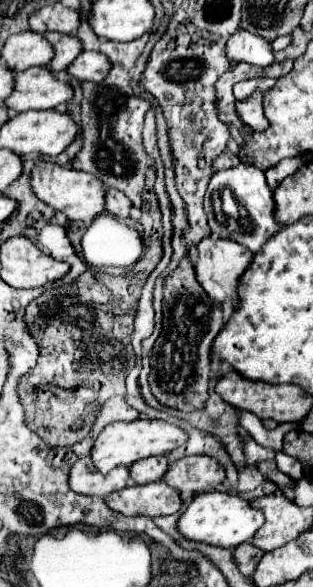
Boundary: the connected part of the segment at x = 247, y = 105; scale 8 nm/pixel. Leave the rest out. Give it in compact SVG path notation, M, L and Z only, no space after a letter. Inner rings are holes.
M253 93L251 99L237 101L235 109L237 109L237 117L245 125L253 127L255 131L265 131L265 127L269 125L265 115L263 115L263 95L261 93Z

